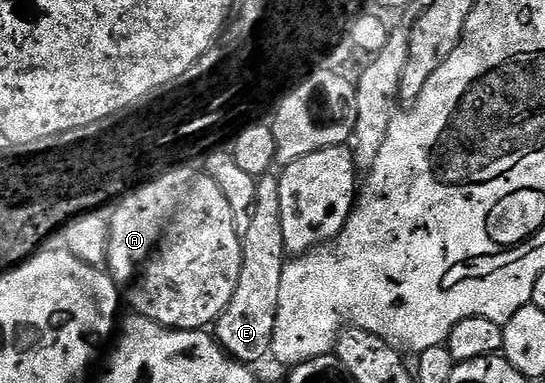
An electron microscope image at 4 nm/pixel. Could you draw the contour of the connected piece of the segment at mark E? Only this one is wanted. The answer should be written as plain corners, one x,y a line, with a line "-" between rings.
269,172
257,181
258,196
254,216
250,216
250,229
242,236
242,276
238,288
230,296
230,304
214,323
214,337
220,347
232,358
245,364
257,364
269,357
274,336
274,320
278,316
278,288
286,251
282,240
282,208
278,201
279,177

